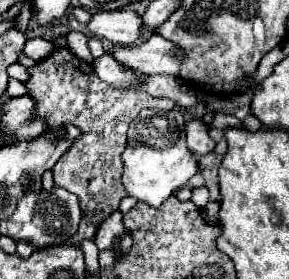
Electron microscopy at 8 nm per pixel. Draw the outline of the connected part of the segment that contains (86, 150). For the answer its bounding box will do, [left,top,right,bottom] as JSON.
[23,48,173,246]

